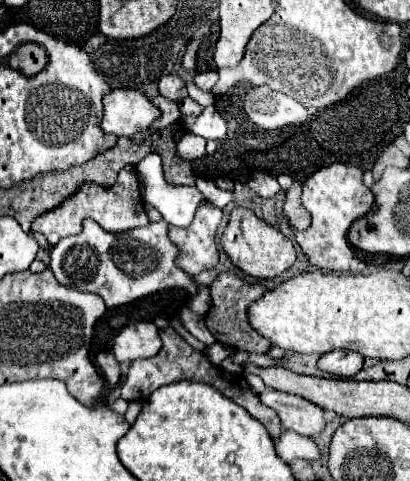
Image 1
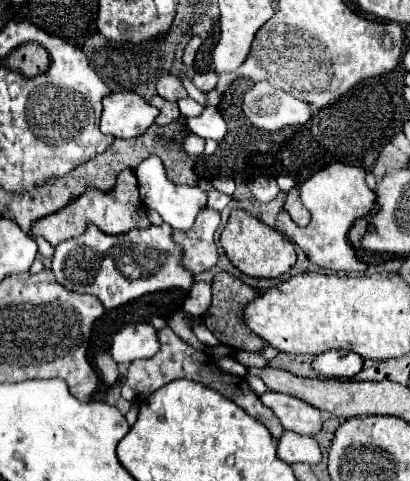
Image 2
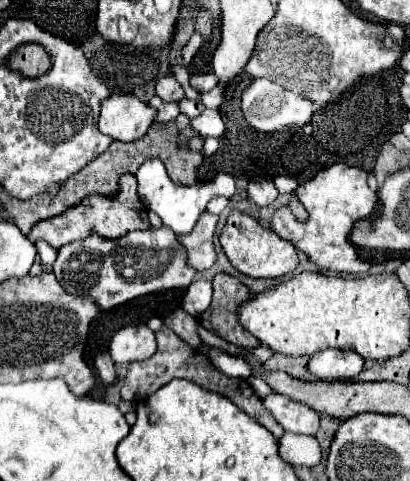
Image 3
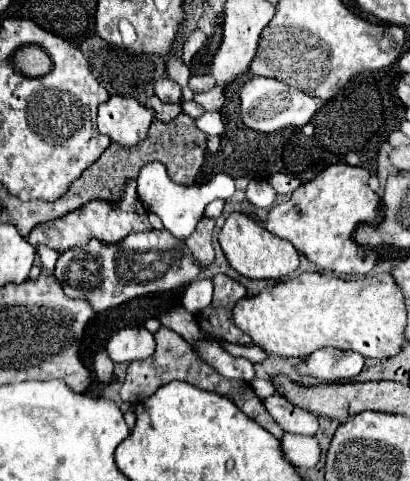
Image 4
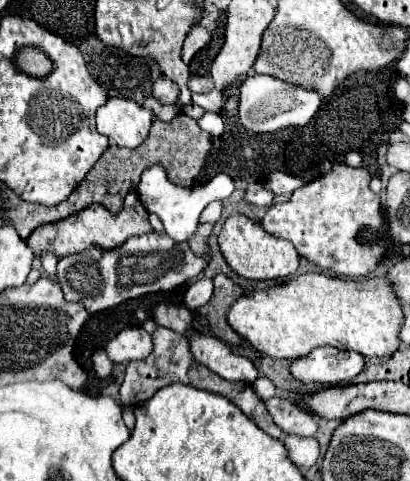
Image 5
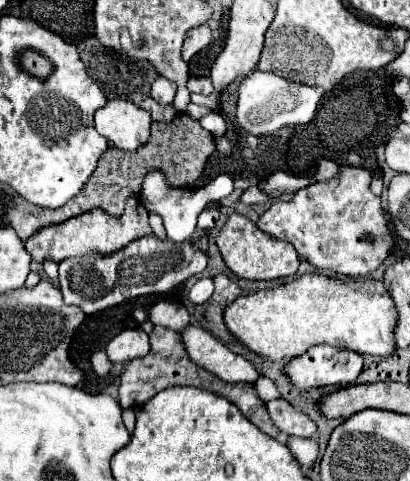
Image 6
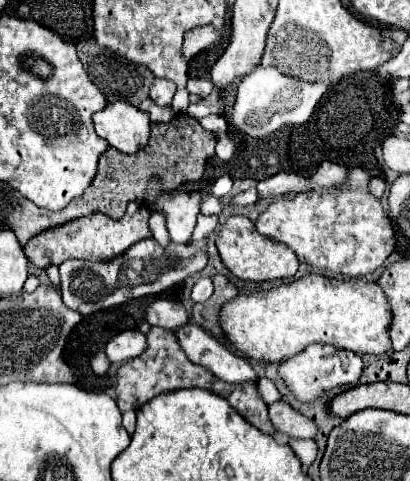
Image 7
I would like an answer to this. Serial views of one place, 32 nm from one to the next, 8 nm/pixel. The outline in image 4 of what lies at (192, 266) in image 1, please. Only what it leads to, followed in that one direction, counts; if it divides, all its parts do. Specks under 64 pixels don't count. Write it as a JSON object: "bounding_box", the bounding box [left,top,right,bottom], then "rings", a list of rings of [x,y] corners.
{"bounding_box":[184,218,216,268],"rings":[[[200,218],[196,230],[184,238],[184,244],[188,246],[194,262],[200,268],[208,268],[214,262],[214,246],[212,246],[212,232],[214,232],[216,220],[214,218]]]}

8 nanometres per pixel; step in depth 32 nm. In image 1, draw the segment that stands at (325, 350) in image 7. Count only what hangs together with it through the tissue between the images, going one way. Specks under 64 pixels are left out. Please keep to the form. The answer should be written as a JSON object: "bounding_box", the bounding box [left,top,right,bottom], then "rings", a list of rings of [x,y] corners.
{"bounding_box":[318,350,364,378],"rings":[[[332,350],[318,360],[318,368],[326,374],[334,374],[338,378],[352,378],[360,372],[364,358],[356,352],[348,350]]]}

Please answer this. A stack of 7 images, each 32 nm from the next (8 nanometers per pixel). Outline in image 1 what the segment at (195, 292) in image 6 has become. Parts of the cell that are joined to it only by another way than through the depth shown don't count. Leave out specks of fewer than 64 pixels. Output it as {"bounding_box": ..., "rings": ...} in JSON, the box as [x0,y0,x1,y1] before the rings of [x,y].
{"bounding_box":[190,286,210,316],"rings":[[[200,286],[200,288],[198,288],[198,294],[192,298],[190,308],[192,308],[194,312],[202,314],[202,316],[208,312],[208,308],[210,308],[210,290],[208,290],[208,286]]]}

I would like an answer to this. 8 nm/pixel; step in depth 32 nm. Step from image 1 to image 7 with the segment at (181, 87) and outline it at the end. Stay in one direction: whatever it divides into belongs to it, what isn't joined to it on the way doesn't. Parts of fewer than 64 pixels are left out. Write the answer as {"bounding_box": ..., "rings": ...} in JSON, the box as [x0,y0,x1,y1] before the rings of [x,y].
{"bounding_box":[150,78,176,106],"rings":[[[156,78],[150,86],[150,98],[158,104],[158,106],[170,106],[172,98],[176,92],[176,84],[166,80],[166,78]]]}

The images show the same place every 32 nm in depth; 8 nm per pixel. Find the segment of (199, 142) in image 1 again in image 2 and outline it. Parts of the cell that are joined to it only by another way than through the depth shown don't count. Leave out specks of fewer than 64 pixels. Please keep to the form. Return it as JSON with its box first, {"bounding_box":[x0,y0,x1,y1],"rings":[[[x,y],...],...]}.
{"bounding_box":[184,134,205,156],"rings":[[[188,134],[186,138],[184,138],[184,154],[192,154],[192,156],[200,156],[204,152],[205,148],[205,139],[200,136],[196,136],[196,134]]]}

